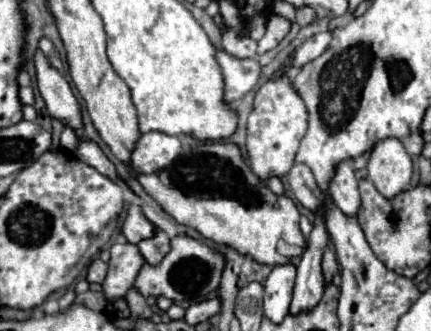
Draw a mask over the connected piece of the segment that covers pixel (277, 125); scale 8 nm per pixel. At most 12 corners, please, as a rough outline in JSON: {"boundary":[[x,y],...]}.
{"boundary":[[278,69],[254,97],[246,151],[258,179],[284,177],[308,111]]}

